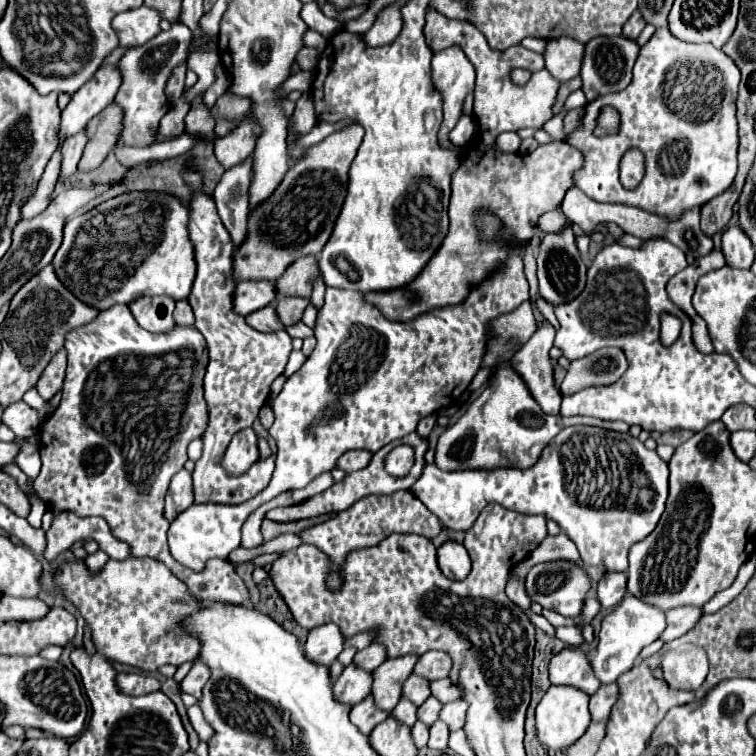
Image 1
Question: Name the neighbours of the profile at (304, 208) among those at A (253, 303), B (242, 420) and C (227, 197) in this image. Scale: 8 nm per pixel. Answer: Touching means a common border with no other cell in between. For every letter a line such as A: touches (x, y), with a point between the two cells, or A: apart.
A: touches (255, 279)
B: touches (232, 266)
C: touches (246, 229)

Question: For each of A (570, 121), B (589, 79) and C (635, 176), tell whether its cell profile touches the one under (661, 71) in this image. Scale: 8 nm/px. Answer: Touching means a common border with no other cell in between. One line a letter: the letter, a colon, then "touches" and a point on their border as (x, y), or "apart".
A: touches (579, 124)
B: touches (626, 86)
C: touches (643, 171)

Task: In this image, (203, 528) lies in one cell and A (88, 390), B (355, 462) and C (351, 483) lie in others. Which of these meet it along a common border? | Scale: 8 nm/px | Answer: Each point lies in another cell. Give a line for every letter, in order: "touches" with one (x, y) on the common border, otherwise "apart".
A: touches (167, 534)
B: touches (350, 450)
C: touches (394, 440)

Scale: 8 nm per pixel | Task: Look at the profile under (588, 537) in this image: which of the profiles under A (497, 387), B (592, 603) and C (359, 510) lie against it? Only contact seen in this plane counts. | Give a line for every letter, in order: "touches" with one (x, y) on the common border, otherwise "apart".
A: touches (502, 467)
B: apart
C: touches (426, 507)

